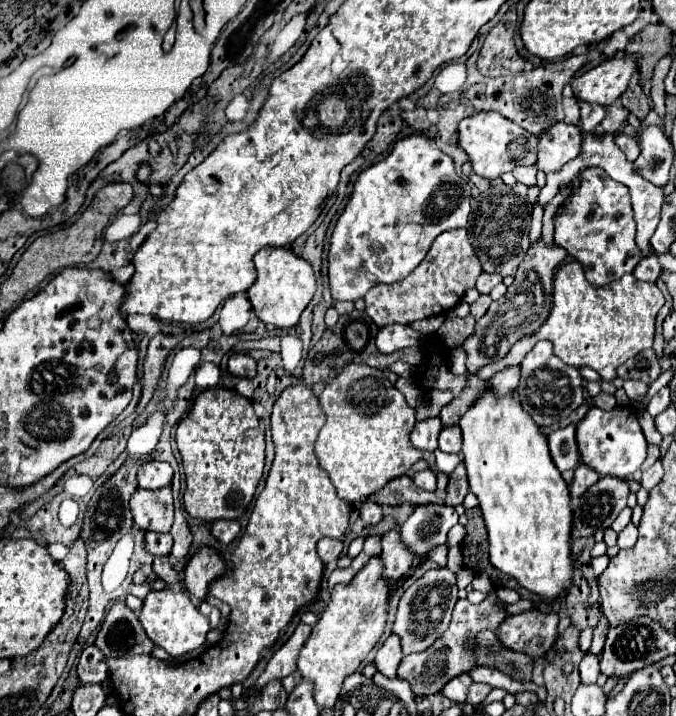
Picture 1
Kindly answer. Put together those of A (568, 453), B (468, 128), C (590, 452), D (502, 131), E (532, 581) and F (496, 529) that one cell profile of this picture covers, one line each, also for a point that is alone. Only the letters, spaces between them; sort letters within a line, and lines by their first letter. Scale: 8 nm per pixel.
A
B D
C
E F

